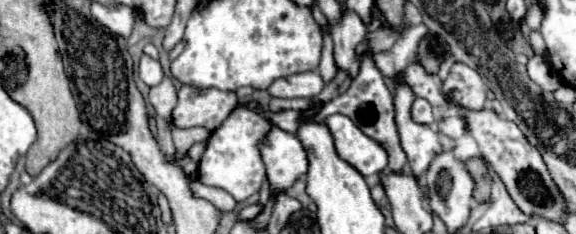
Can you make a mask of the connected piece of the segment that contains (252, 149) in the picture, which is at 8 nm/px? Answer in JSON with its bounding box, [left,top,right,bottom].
[197,108,271,202]

